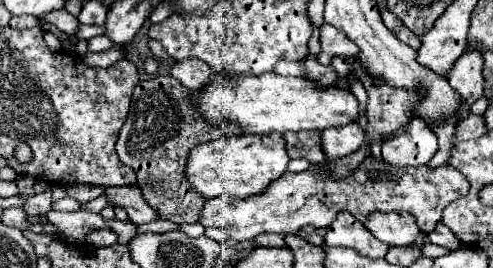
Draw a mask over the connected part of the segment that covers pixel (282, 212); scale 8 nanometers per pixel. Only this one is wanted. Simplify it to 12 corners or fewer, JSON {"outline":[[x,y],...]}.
{"outline":[[327,161],[257,197],[209,199],[201,225],[231,241],[405,211],[429,235],[469,181],[451,165]]}

